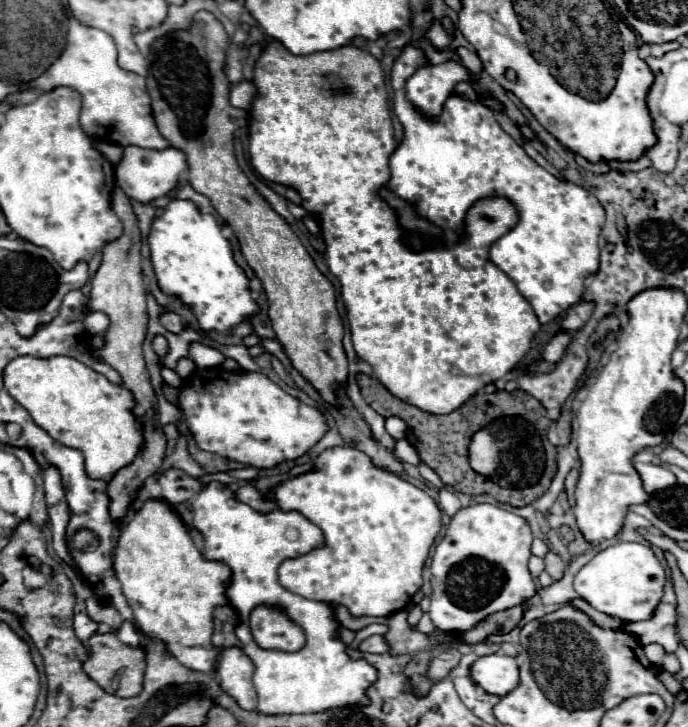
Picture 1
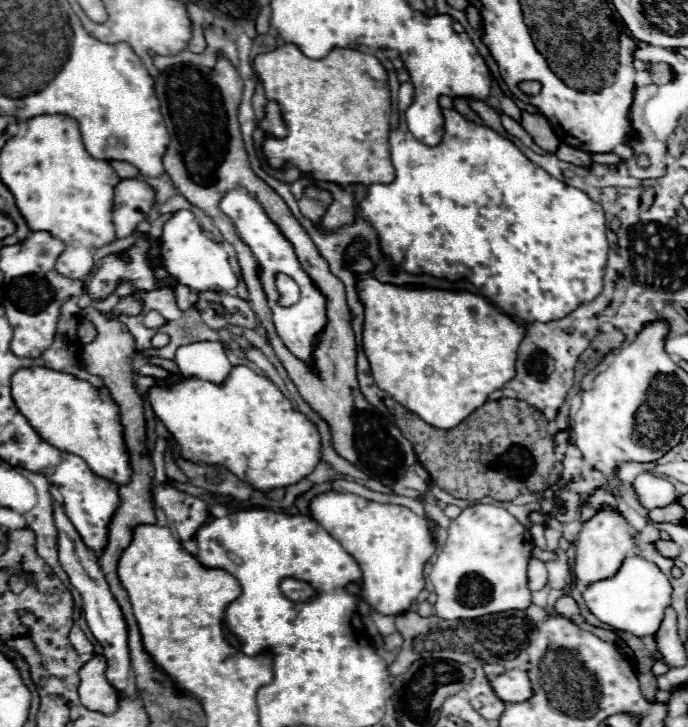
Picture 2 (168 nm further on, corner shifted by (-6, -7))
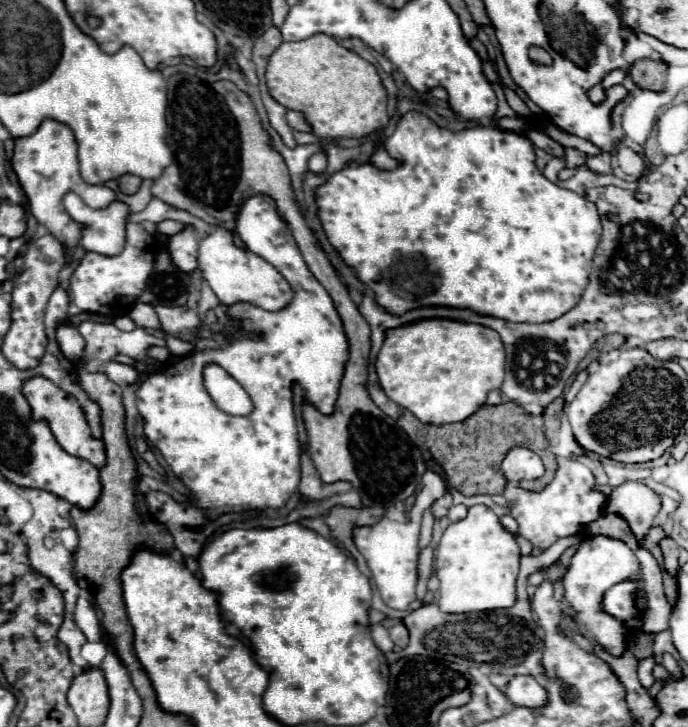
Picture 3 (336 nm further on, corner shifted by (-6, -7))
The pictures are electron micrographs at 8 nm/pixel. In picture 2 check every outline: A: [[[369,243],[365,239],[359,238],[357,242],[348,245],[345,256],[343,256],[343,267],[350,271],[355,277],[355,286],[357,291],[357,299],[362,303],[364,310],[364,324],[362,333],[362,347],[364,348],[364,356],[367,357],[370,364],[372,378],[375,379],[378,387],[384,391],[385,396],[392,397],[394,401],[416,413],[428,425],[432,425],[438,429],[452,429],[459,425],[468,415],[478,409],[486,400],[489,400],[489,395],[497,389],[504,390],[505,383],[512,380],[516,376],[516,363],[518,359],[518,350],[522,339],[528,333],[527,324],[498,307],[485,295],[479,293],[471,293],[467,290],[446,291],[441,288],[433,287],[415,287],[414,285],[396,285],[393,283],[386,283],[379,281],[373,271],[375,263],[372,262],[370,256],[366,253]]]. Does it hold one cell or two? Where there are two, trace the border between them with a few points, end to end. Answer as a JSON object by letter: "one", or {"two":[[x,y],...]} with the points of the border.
{"A":"one"}

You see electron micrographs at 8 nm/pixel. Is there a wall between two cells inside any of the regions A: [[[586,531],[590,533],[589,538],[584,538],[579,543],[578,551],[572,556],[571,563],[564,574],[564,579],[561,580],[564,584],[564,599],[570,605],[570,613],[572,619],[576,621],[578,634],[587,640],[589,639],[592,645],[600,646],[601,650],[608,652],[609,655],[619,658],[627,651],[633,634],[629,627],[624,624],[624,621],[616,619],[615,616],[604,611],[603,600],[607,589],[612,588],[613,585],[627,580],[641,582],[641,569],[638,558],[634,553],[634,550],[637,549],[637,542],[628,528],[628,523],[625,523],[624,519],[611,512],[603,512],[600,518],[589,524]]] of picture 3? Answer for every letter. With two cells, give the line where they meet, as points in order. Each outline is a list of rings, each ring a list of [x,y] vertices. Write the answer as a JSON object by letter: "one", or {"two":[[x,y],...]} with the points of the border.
{"A":{"two":[[590,535],[602,534],[610,536],[625,542],[633,550]]}}

